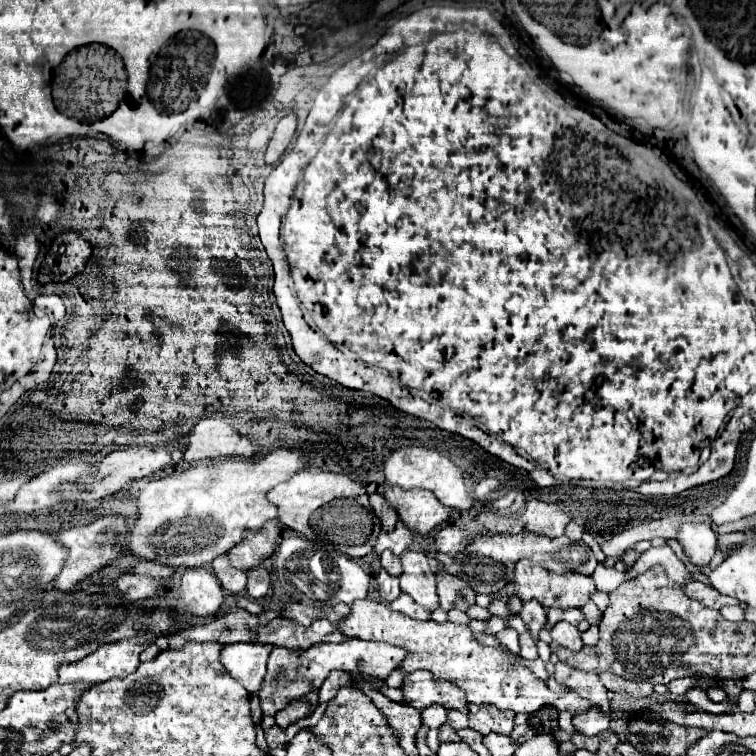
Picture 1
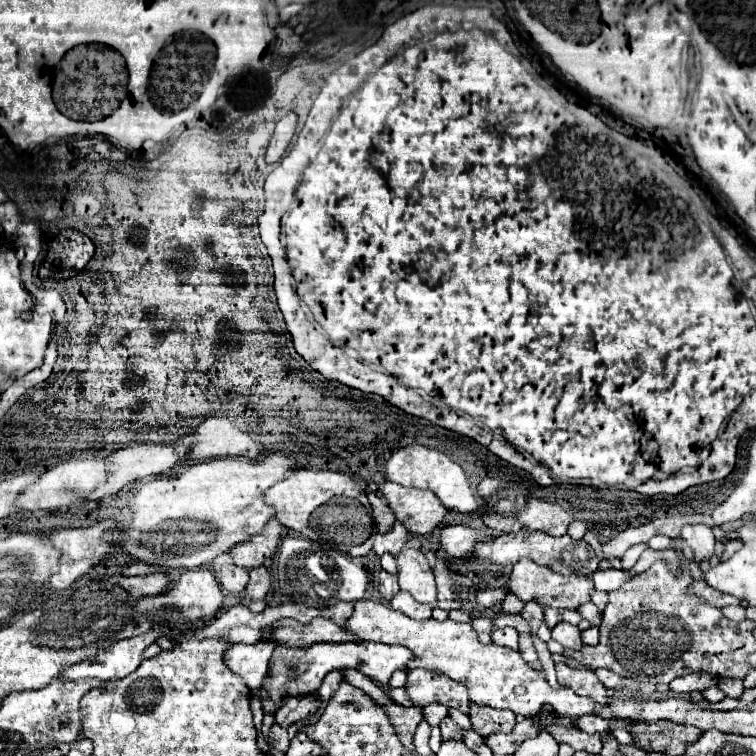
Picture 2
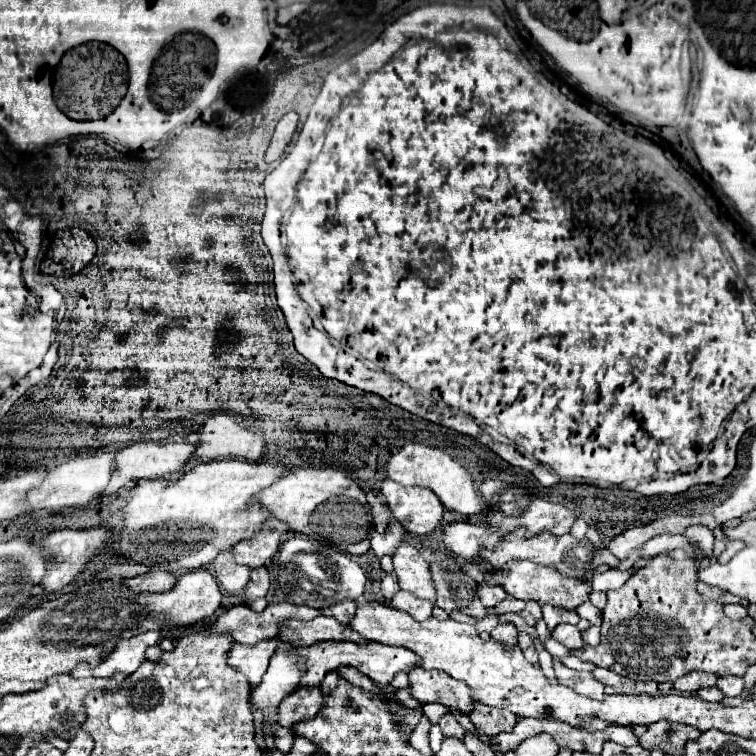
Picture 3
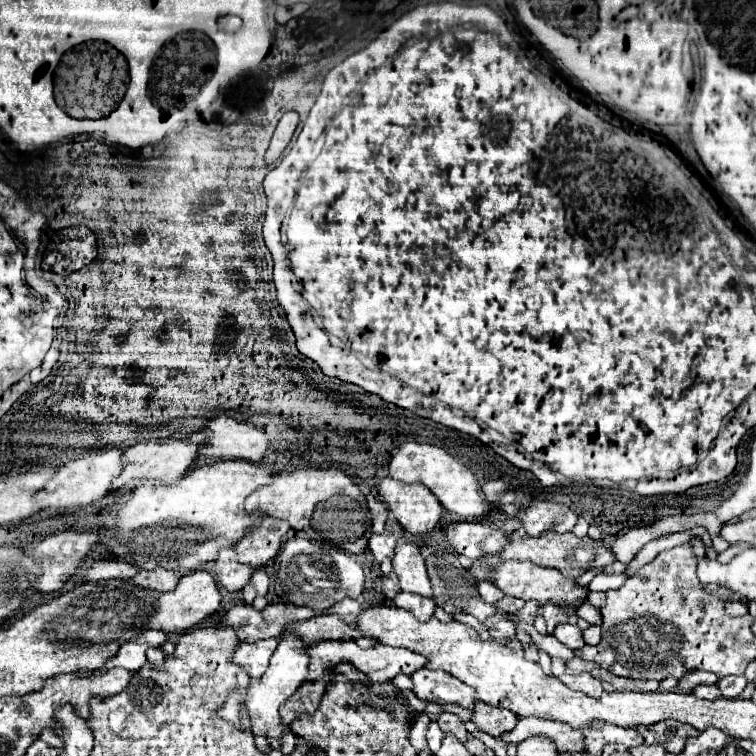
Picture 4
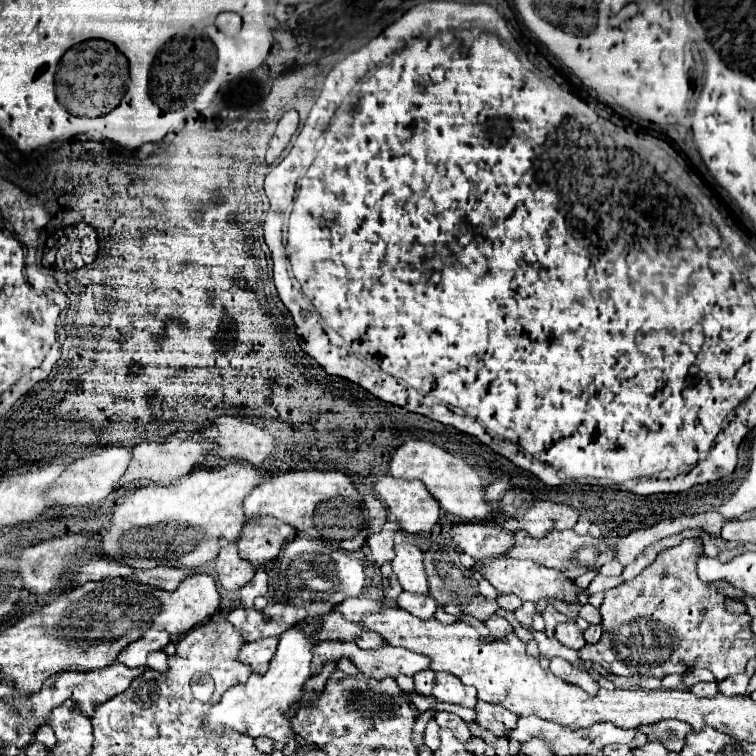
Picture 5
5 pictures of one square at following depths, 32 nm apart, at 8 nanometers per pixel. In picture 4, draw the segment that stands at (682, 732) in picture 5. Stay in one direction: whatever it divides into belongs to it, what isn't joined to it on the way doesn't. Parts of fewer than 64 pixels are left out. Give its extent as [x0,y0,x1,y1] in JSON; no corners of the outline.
[636,720,698,754]

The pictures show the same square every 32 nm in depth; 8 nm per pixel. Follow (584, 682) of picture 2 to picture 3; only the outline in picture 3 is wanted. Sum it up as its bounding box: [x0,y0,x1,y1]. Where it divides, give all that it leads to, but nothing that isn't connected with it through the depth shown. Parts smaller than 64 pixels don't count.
[554,661,604,700]

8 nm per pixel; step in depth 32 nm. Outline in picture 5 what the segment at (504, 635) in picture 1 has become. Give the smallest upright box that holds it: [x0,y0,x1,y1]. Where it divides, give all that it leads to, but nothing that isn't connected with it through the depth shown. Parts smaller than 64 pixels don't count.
[482,614,512,636]

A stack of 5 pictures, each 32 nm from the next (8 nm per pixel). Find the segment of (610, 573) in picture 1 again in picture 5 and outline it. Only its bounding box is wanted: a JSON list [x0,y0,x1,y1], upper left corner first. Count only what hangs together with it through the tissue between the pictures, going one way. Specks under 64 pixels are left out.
[587,576,620,594]

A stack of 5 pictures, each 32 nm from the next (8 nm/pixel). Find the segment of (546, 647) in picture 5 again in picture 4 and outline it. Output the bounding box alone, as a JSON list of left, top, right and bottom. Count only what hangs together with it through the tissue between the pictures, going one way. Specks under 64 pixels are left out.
[530,632,576,660]

